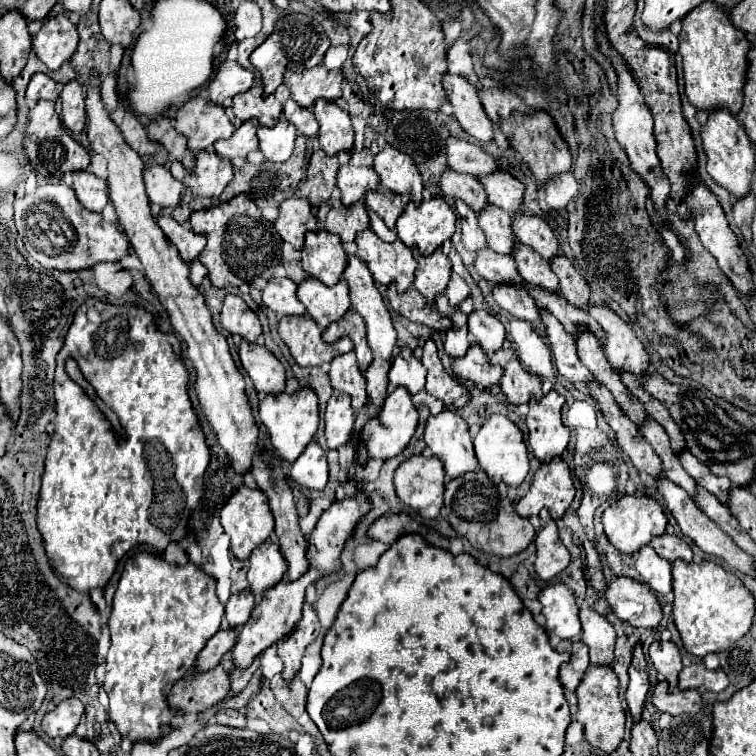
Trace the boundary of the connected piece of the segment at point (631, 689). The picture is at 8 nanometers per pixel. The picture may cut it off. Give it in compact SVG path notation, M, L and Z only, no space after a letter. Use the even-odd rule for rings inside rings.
M638 645L638 649L634 651L632 665L630 665L630 685L628 685L628 691L626 691L626 703L628 703L628 709L632 713L634 723L638 723L640 717L642 717L648 687L650 687L650 683L648 683L646 659L644 659L642 647Z

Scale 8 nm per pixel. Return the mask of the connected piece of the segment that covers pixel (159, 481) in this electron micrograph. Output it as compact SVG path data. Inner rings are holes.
M86 299L74 313L74 321L64 337L64 347L60 349L60 353L56 355L56 375L54 375L54 397L56 397L56 419L54 419L54 435L50 439L48 445L48 455L46 455L46 469L42 475L42 491L40 491L40 501L38 501L38 529L44 537L44 547L46 547L46 555L50 559L50 565L54 567L54 571L66 581L70 583L74 589L80 591L90 591L94 587L102 587L114 573L118 559L130 551L134 545L138 543L150 543L154 549L164 551L164 547L170 541L180 541L186 535L186 525L190 519L190 511L198 505L202 491L198 487L198 483L204 479L204 471L208 467L210 461L210 451L208 445L204 441L204 433L202 427L198 425L198 417L192 409L192 403L188 399L188 369L182 363L182 355L180 355L180 341L176 339L176 335L172 333L162 333L158 331L152 313L136 307L136 305L110 305L104 303L100 299ZM66 357L74 357L80 371L84 373L84 377L92 383L92 387L96 389L96 393L100 395L100 399L104 399L104 403L108 407L112 407L116 411L116 415L120 417L120 423L126 431L126 437L120 439L120 435L116 435L110 427L110 423L106 421L106 417L98 411L98 407L94 405L94 401L90 401L90 397L66 375L64 371L64 359Z

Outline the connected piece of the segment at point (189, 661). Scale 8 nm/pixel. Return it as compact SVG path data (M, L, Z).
M140 551L126 561L108 621L112 645L106 655L106 677L102 689L110 697L110 719L118 725L118 731L122 735L130 737L132 743L140 739L156 741L162 737L160 725L170 723L170 719L176 715L176 711L168 707L166 697L172 685L194 667L198 653L218 631L222 617L224 605L216 597L216 579L204 567L194 565L192 561L180 567L148 551Z

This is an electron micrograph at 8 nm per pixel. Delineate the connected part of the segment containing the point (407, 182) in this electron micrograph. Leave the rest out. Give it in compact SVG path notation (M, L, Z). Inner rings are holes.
M386 147L374 157L374 171L380 177L382 187L398 195L408 195L408 199L416 205L422 203L424 185L410 155L394 147Z

